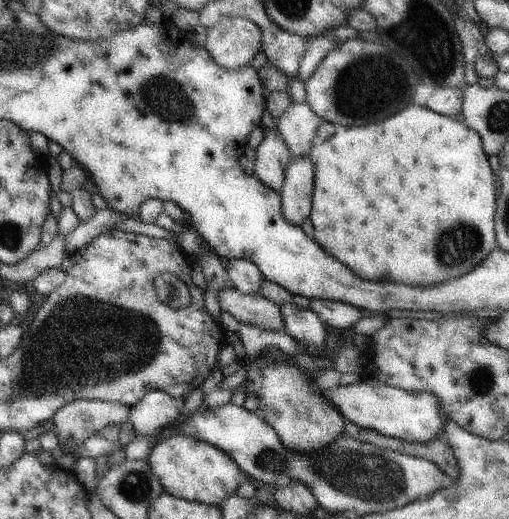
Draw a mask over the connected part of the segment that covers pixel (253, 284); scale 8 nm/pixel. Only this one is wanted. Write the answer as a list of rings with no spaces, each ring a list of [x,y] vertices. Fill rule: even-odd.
[[[233,259],[225,263],[225,270],[229,282],[239,292],[249,296],[261,295],[260,288],[265,278],[257,265],[245,259]]]

